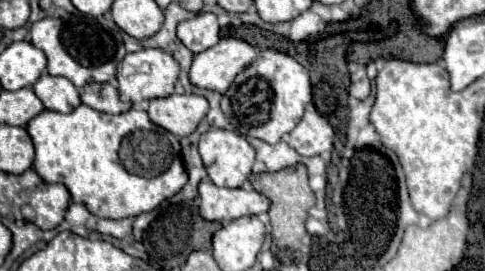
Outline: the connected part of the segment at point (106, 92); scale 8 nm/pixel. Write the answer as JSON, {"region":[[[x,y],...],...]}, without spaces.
{"region":[[[88,83],[80,91],[80,99],[100,113],[124,113],[132,107],[132,103],[124,103],[118,97],[118,89],[112,83]]]}

